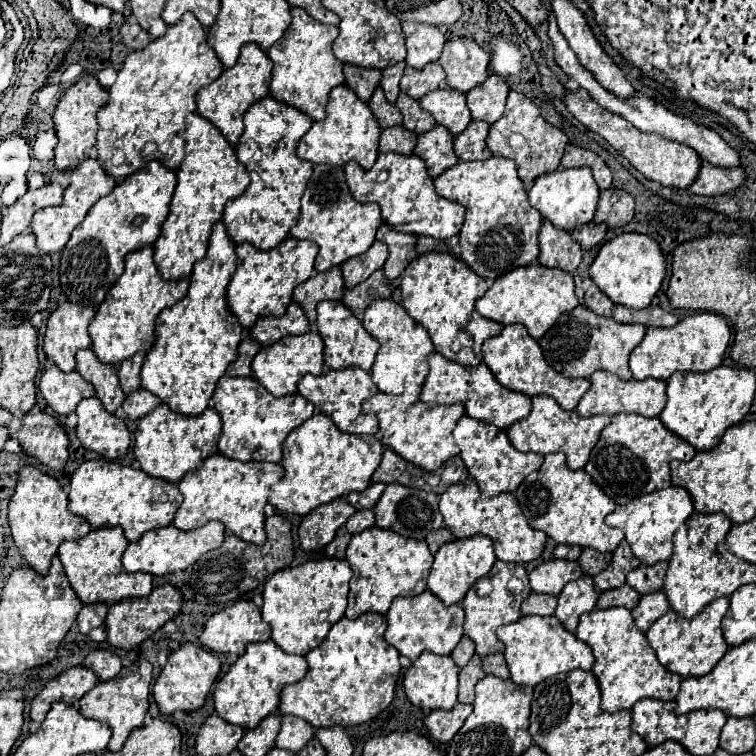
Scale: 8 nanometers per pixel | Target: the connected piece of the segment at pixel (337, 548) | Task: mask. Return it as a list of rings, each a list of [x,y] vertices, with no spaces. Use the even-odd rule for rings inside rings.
[[[340,527],[336,531],[336,537],[326,545],[326,555],[336,557],[336,559],[344,559],[344,551],[346,551],[346,545],[348,545],[350,537],[352,535],[346,531],[346,527]]]

